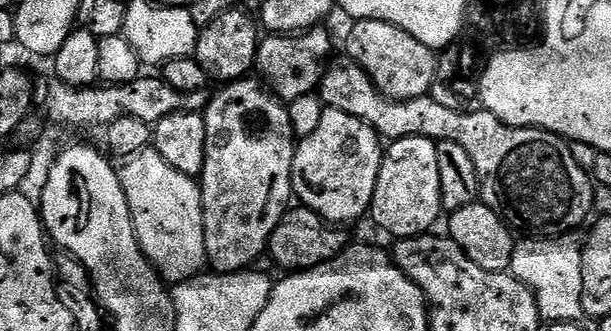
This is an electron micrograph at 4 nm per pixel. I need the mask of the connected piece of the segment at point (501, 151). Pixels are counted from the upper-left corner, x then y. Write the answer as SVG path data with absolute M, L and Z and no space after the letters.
M347 54L338 55L323 68L320 77L318 94L325 108L348 113L351 117L365 122L384 141L424 135L428 139L445 139L462 145L462 149L470 153L470 161L474 161L474 169L480 182L480 199L491 211L498 213L509 228L517 232L528 231L524 233L531 233L536 237L555 237L576 229L587 217L588 210L592 207L594 183L589 172L580 167L578 161L574 161L571 146L561 136L546 131L543 127L512 127L483 109L446 109L446 105L438 105L438 101L434 101L431 94L413 99L391 99L376 88L372 78L353 59L349 59Z

